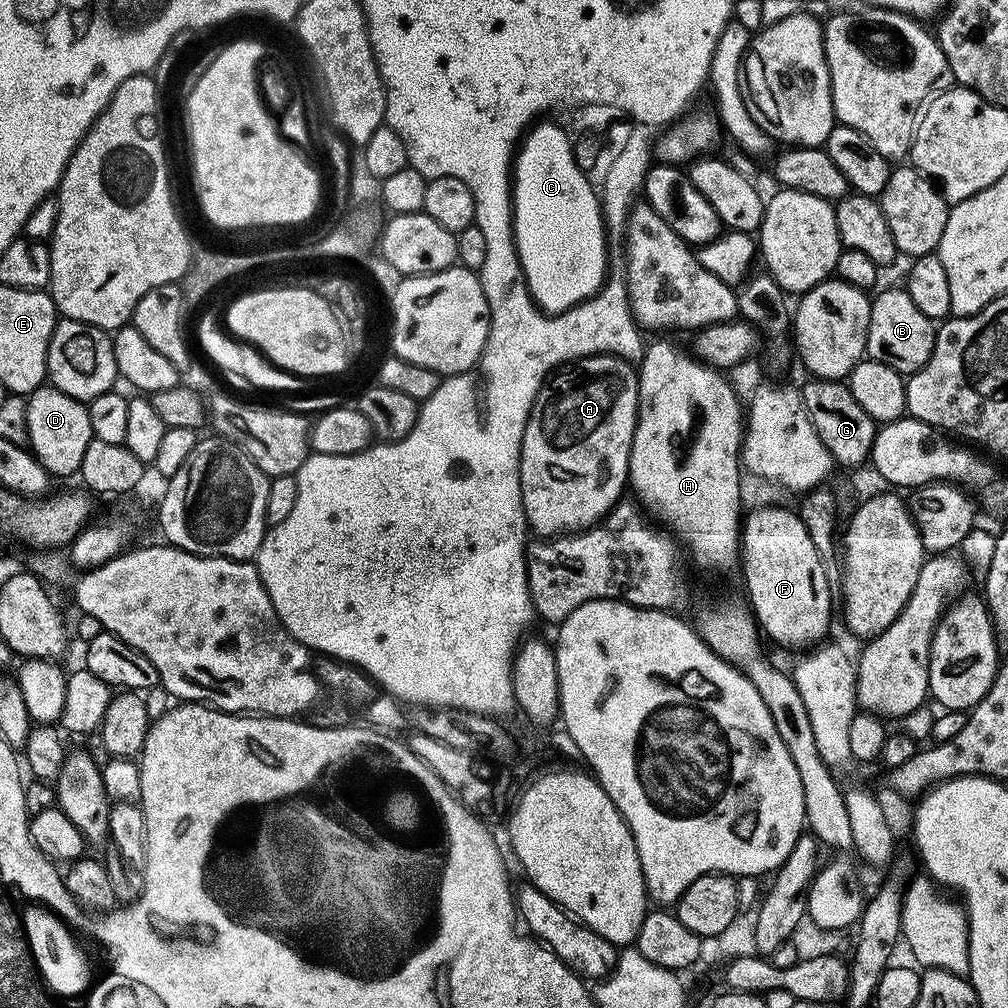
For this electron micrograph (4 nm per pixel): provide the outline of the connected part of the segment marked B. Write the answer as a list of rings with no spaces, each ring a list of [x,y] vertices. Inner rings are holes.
[[[903,287],[877,291],[871,297],[867,359],[877,360],[901,374],[917,372],[930,358],[936,341],[937,325],[918,306]]]

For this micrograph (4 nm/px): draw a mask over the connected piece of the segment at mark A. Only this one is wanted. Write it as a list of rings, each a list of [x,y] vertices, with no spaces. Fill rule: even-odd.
[[[598,354],[597,356],[584,356],[581,360],[570,360],[567,364],[560,365],[544,381],[538,394],[532,400],[532,409],[526,422],[526,430],[520,447],[520,489],[522,490],[522,506],[524,517],[528,519],[528,527],[537,537],[551,538],[566,532],[583,532],[594,524],[600,523],[604,515],[615,506],[625,495],[628,484],[628,463],[630,450],[634,442],[636,419],[640,409],[640,373],[637,365],[631,360],[624,360],[621,356]]]

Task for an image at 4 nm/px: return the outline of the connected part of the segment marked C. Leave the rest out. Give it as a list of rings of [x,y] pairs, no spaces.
[[[541,122],[524,134],[513,159],[512,225],[516,252],[533,303],[541,311],[558,316],[602,289],[608,271],[608,233],[599,194],[578,161],[571,137],[556,124]]]

